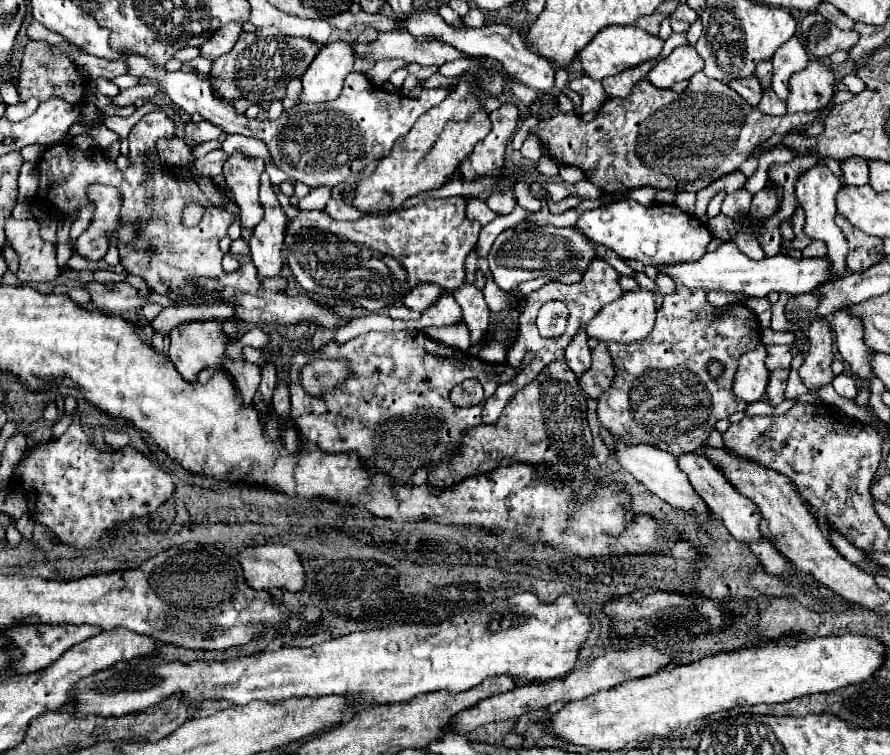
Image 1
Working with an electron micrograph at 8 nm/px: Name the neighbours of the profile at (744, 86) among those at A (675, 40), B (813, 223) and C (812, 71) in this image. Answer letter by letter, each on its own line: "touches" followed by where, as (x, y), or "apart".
A: apart
B: apart
C: apart

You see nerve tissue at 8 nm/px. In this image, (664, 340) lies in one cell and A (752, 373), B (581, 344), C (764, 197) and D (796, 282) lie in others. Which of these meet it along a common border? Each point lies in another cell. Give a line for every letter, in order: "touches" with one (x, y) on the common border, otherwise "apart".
A: touches (735, 374)
B: apart
C: apart
D: touches (692, 288)

